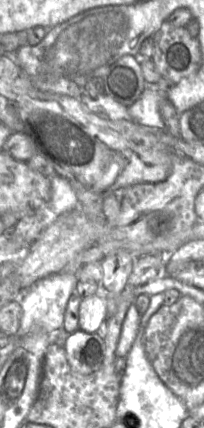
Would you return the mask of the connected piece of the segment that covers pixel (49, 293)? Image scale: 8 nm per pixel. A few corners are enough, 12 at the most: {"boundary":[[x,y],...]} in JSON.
{"boundary":[[59,273],[19,298],[16,339],[62,329],[76,274]]}

